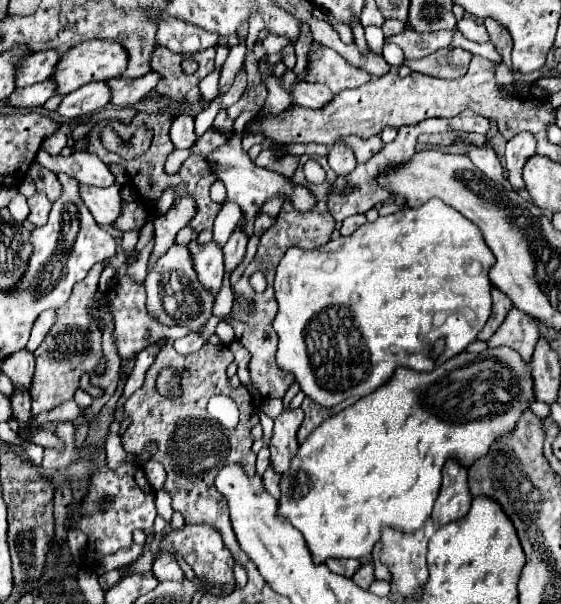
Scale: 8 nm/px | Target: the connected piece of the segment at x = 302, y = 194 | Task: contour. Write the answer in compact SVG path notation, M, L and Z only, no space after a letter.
M230 138L226 146L214 150L208 158L206 158L214 170L214 174L218 176L218 180L224 182L226 190L228 190L228 200L236 202L240 208L242 208L242 214L244 214L244 220L246 220L246 226L244 231L248 234L250 239L253 235L254 220L262 208L264 202L268 202L270 198L274 196L282 196L284 200L290 200L290 204L294 204L294 208L298 208L298 212L310 212L310 208L314 208L314 204L318 202L316 196L306 188L306 186L300 186L300 184L294 184L292 178L286 178L274 170L268 170L268 168L260 168L256 166L248 154L242 152L242 146L240 146L240 138Z

